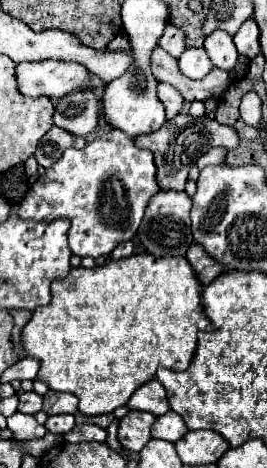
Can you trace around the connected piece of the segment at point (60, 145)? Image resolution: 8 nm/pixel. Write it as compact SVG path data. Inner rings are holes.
M52 127L40 141L38 141L38 147L36 147L36 161L38 165L42 167L50 167L52 163L56 163L56 159L62 157L64 149L68 147L76 147L76 149L82 149L86 147L86 139L84 137L76 137L60 127Z

